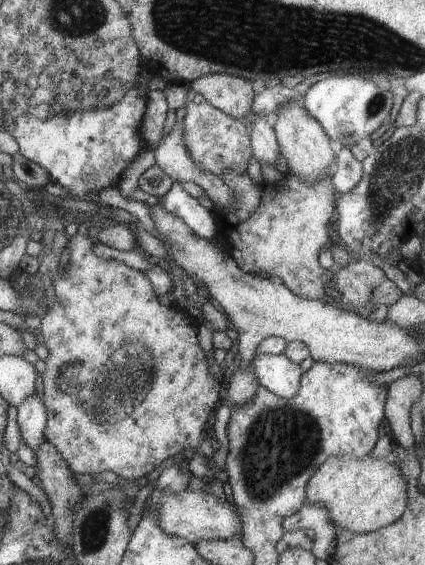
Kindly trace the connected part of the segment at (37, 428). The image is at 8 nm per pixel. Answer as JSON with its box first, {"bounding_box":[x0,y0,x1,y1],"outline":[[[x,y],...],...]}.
{"bounding_box":[16,385,46,451],"outline":[[[39,385],[30,396],[26,396],[16,406],[16,422],[20,439],[31,451],[38,450],[38,446],[45,441],[43,433],[46,414],[40,400],[41,396],[37,394],[38,390]]]}

